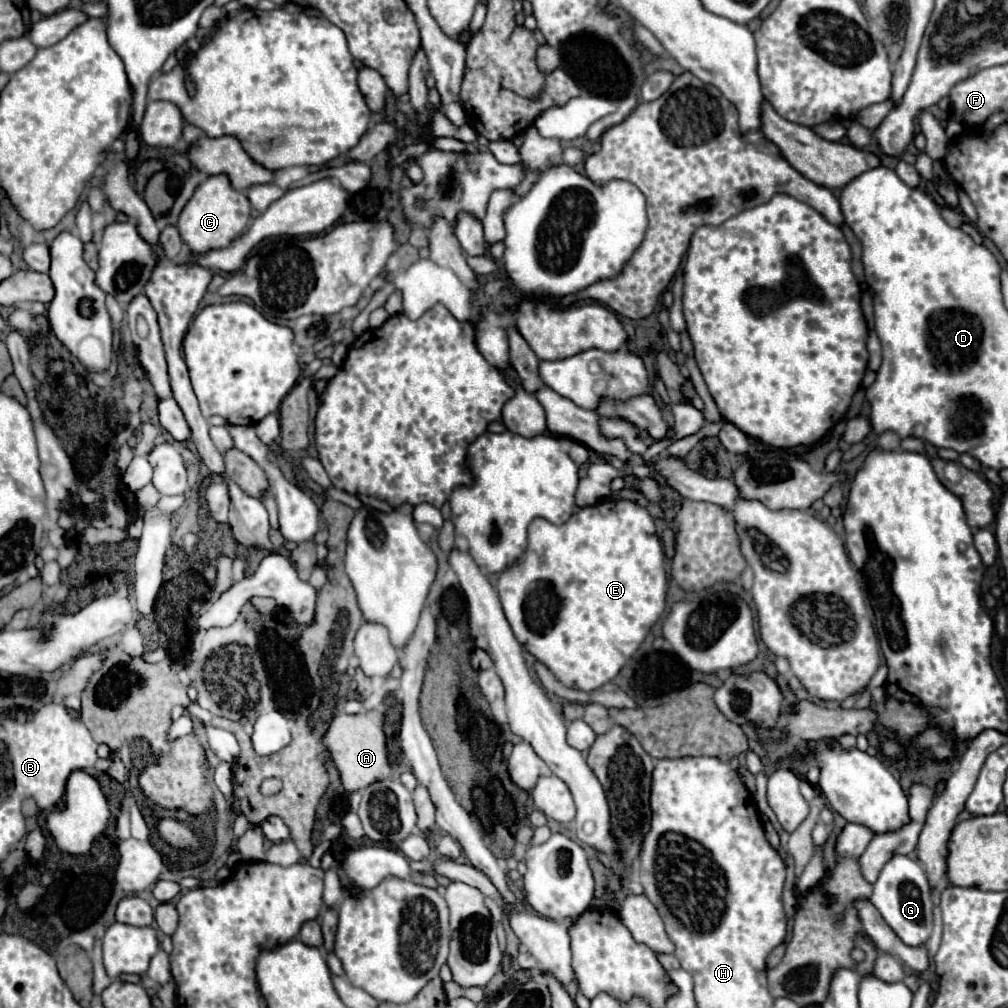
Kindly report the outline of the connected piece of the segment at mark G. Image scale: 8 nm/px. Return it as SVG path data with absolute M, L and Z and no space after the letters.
M895 855L879 873L877 881L873 883L871 903L879 909L887 925L895 931L895 935L909 947L921 947L929 941L933 933L933 903L931 903L931 887L927 873L923 867L905 857Z

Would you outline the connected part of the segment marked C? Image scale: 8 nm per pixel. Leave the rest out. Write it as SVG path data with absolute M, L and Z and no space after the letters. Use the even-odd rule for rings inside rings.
M225 173L209 175L193 193L189 203L183 207L179 217L179 233L183 233L183 241L189 245L193 253L205 253L207 249L227 247L251 219L251 203L245 193L233 189L229 177Z

